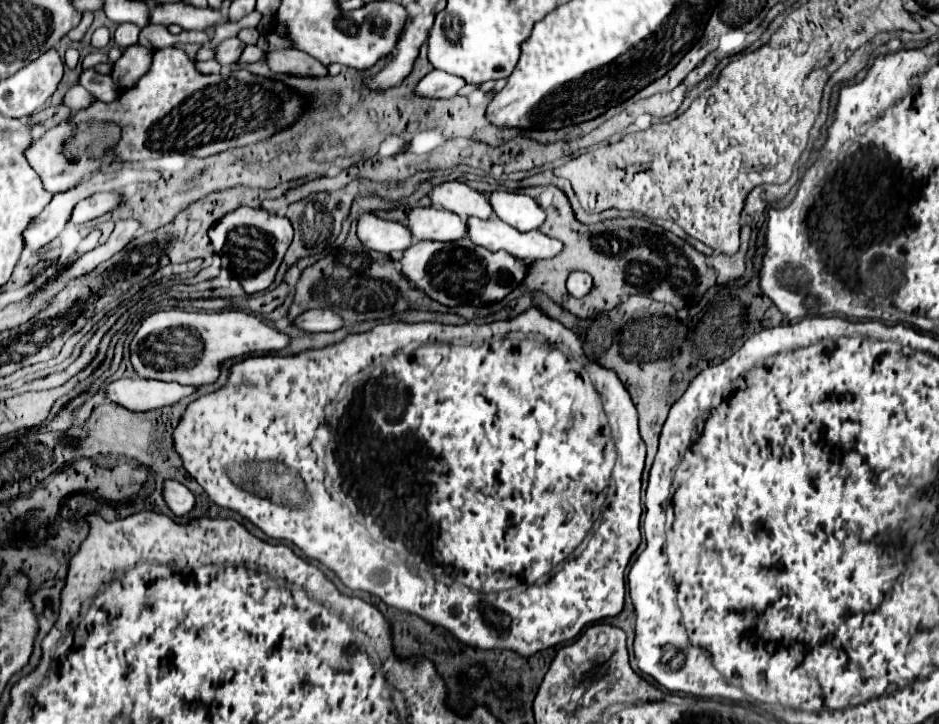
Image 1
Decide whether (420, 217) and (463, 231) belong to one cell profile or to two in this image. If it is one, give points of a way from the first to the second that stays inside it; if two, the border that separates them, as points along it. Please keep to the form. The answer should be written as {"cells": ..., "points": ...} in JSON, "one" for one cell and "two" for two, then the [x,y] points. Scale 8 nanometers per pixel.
{"cells":"one","points":[[442,219]]}

